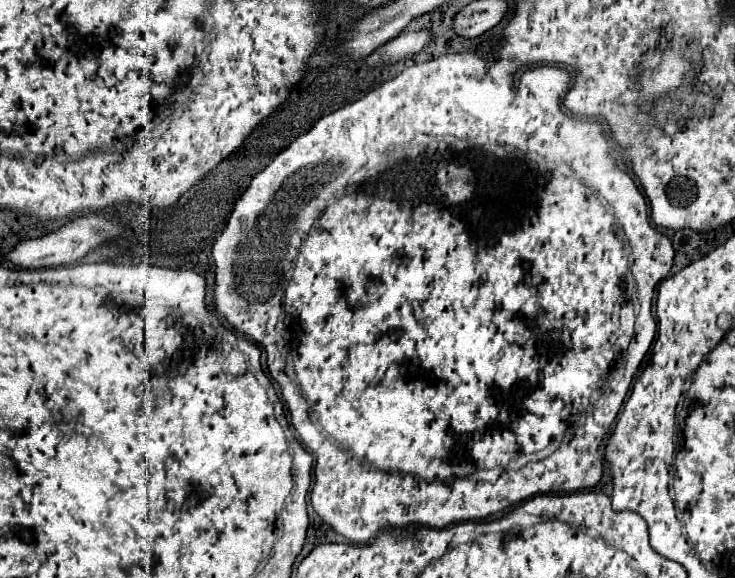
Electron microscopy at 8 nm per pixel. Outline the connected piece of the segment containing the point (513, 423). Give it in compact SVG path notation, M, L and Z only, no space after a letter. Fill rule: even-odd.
M466 51L466 53L454 53L454 55L442 55L442 57L438 57L438 59L432 59L432 61L426 61L426 63L420 63L420 65L412 65L412 67L408 67L408 69L404 69L404 71L402 71L402 73L400 73L400 75L396 75L396 77L394 77L394 79L390 79L390 81L386 81L386 83L382 83L382 85L380 85L380 87L376 87L376 89L372 89L372 91L370 91L370 93L366 93L366 95L364 95L364 97L362 97L362 99L358 99L358 101L354 101L354 103L348 103L348 105L344 105L344 107L340 107L340 109L338 109L338 111L334 111L334 113L330 113L330 115L324 115L324 117L322 117L322 119L318 119L318 121L316 121L316 123L314 123L314 125L312 125L312 127L310 127L310 129L308 129L308 131L306 131L306 133L304 133L304 135L300 135L300 137L296 137L296 139L294 139L294 141L292 141L292 143L290 143L290 145L288 145L288 147L286 147L286 149L284 149L284 151L282 151L282 153L280 153L280 155L278 155L278 157L276 157L276 159L274 159L274 161L272 161L272 163L270 163L270 165L268 165L268 167L266 167L266 169L264 169L264 171L260 171L260 173L258 173L258 175L256 175L256 177L254 177L254 179L252 179L252 183L250 183L250 187L248 187L248 189L246 189L246 191L244 191L244 195L242 195L242 197L240 197L240 199L238 199L238 201L236 201L236 207L234 207L234 211L232 211L232 215L230 215L230 219L228 219L228 225L226 225L226 227L224 227L224 231L222 231L222 233L220 233L220 237L218 237L218 239L216 239L216 241L214 241L214 245L212 245L212 259L214 259L214 263L216 263L216 285L214 285L214 299L212 299L212 301L214 301L214 311L216 311L216 313L218 313L218 315L220 315L220 317L224 317L224 319L226 319L226 321L228 321L228 323L230 323L230 325L232 325L232 327L234 327L234 329L236 329L236 331L240 331L240 333L244 333L244 335L246 335L246 337L248 337L248 339L250 339L250 341L254 341L254 343L260 343L260 347L262 347L262 349L264 349L264 351L266 351L266 355L268 355L268 371L270 371L270 377L272 377L272 379L274 379L274 381L276 381L276 383L278 383L278 385L280 385L280 391L282 391L282 397L284 397L284 401L286 401L286 405L288 405L288 411L290 411L290 417L291 417L291 424L292 424L292 425L293 425L293 426L294 426L294 429L295 429L295 431L296 431L296 435L297 435L297 439L298 439L298 440L299 440L299 441L300 441L300 443L302 443L302 445L304 445L304 449L306 449L306 451L310 451L310 453L312 453L312 455L314 455L314 457L316 457L316 467L314 467L314 475L316 475L316 483L314 483L314 489L312 489L312 495L310 495L310 501L312 501L312 507L314 507L314 511L316 511L316 513L318 513L318 515L320 515L320 517L322 517L322 521L324 521L324 523L328 523L328 525L330 525L330 527L332 527L332 529L334 529L334 531L336 531L336 533L340 533L340 535L344 535L344 537L346 537L346 539L348 539L348 540L349 540L349 541L352 541L352 543L358 543L358 545L364 545L364 543L370 543L370 541L372 541L372 539L376 539L376 537L378 537L378 533L386 533L386 531L394 531L394 529L408 529L408 527L428 527L428 529L440 529L440 527L448 527L448 525L450 525L450 523L460 523L460 522L463 522L463 521L478 521L478 519L484 519L484 518L486 518L486 517L488 517L488 516L489 516L489 515L494 515L494 513L500 513L500 511L504 511L504 509L508 509L508 507L512 507L512 505L516 505L516 503L520 503L520 501L526 501L526 499L528 499L528 497L534 497L534 496L536 496L536 495L542 495L542 493L550 493L550 491L552 491L552 493L574 493L574 491L580 491L580 489L590 489L590 487L594 487L594 485L596 485L596 483L598 483L598 481L600 481L600 479L602 479L602 471L604 471L604 457L602 457L602 455L604 455L604 451L602 451L602 447L604 447L604 439L606 439L606 435L608 435L608 431L610 431L610 425L612 425L612 423L614 423L614 419L616 419L616 418L617 418L617 416L618 416L618 414L619 414L619 411L620 411L620 409L621 409L621 406L622 406L622 405L623 405L623 403L624 403L624 399L625 399L625 397L626 397L626 394L627 394L627 393L628 393L628 390L629 390L629 389L630 389L630 386L631 386L631 383L633 383L633 380L634 380L634 378L635 378L635 375L636 375L636 373L637 373L637 371L638 371L638 370L639 370L639 367L641 367L641 365L642 365L642 362L643 362L643 359L644 359L644 357L645 357L645 355L646 355L646 353L647 353L647 352L648 352L648 350L649 350L649 349L650 349L650 347L651 347L651 345L652 345L652 344L653 344L653 341L654 341L654 338L655 338L655 333L656 333L656 321L655 321L655 317L654 317L654 315L653 315L653 313L652 313L652 312L651 312L651 310L652 310L652 301L653 301L653 300L652 300L652 297L654 297L654 289L656 289L656 285L658 285L658 283L660 283L660 281L662 281L662 279L666 279L666 277L668 277L668 275L669 275L669 273L670 273L670 270L671 270L671 268L672 268L672 261L674 261L674 249L672 249L672 243L670 243L670 239L668 239L668 241L664 241L664 237L666 237L666 235L664 235L664 233L660 233L660 231L656 231L656 229L652 229L652 225L650 225L650 221L648 221L648 215L646 215L646 201L644 201L644 197L642 197L642 193L640 193L640 191L638 191L638 187L636 187L636 183L634 183L634 179L632 179L632 177L630 177L630 175L628 175L628 173L626 173L626 171L624 171L624 169L622 169L622 167L620 167L620 163L618 163L618 155L616 155L616 153L618 153L618 145L616 145L616 141L614 141L614 139L610 139L610 137L608 137L608 135L606 135L606 131L604 131L604 125L602 125L602 123L600 123L600 121L598 121L598 119L594 119L594 117L580 117L580 119L578 119L578 117L574 117L574 115L568 115L568 113L564 113L564 111L562 111L562 99L564 99L564 95L566 95L566 93L568 93L568 89L570 89L570 85L572 85L572 73L570 73L570 71L568 71L568 69L564 69L564 67L552 67L552 65L540 65L540 67L530 67L530 69L526 69L526 71L522 71L522 73L520 73L520 75L518 75L518 83L516 83L516 87L514 87L514 91L502 91L502 89L500 89L500 87L498 87L498 85L496 85L496 83L494 83L494 81L492 81L492 79L490 79L490 77L488 77L488 67L486 67L486 61L484 61L484 59L482 59L482 57L478 57L478 55L476 55L476 53L470 53L470 51ZM394 167L398 167L398 171L400 171L400 173L396 173L396 177L401 177L401 179L388 179L388 177L390 177L390 175L392 175L392 173L394 173ZM320 169L332 169L332 173L324 173L324 177L320 177ZM350 179L356 179L356 189L354 189L354 199L332 199L332 195L334 195L334 193L336 193L336 191L340 191L340 187L344 187L344 185L346 185L346 183L348 183L348 181L350 181ZM296 201L298 201L298 203L300 203L300 205L298 205L298 211L296 211L296 213L292 213L292 215L288 215L288 209L290 209L290 207L296 207ZM282 261L290 261L290 263L292 263L292 269L290 269L290 277L288 277L288 279L286 279L286 287L284 287L284 295L282 295L282 285L272 285L272 281L274 281L274 283L276 283L276 281L280 281L280 283L282 283L282 271L284 271L284 269L282 269ZM278 303L280 303L280 307L282 307L282 311L280 311L280 315L276 315L276 313L278 313L278 311L274 311L274 309L278 309ZM560 439L564 439L564 440L563 440L563 442L562 442L562 445L560 445L560 447L558 447L558 449L556 449L556 451L554 451L554 453L552 453L552 455L550 455L550 457L546 457L546 459L542 459L542 460L540 460L540 461L535 461L535 462L532 462L532 461L531 461L531 462L529 462L529 463L528 463L528 464L527 464L527 465L526 465L526 466L524 466L524 467L523 467L523 468L522 468L522 469L520 469L520 470L517 470L517 471L514 471L514 470L509 470L509 469L506 469L506 467L508 467L508 463L510 463L510 461L512 461L512 459L514 459L514 457L516 457L516 455L520 455L520 453L536 453L536 451L540 451L540 449L542 449L542 447L548 447L548 445L552 445L552 443L560 443ZM490 469L506 469L506 470L504 470L504 472L502 472L502 474L501 474L501 475L500 475L500 476L499 476L499 478L498 478L498 480L497 480L497 481L496 481L496 482L494 482L494 483L491 483L491 482L490 482L490 481L488 481L488 480L486 480L486 471L490 471ZM402 475L410 475L410 477L414 477L414 479L416 479L416 481L428 481L428 483L400 483L400 477L402 477Z

